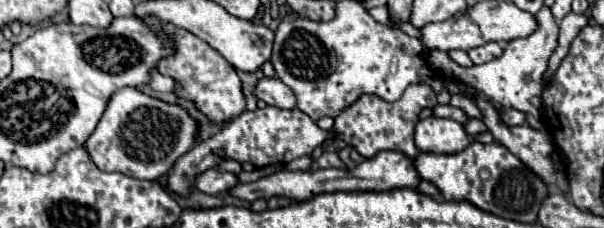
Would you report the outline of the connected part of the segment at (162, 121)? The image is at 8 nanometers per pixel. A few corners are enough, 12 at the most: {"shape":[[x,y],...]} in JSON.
{"shape":[[137,88],[111,96],[85,148],[103,172],[157,180],[199,122]]}

